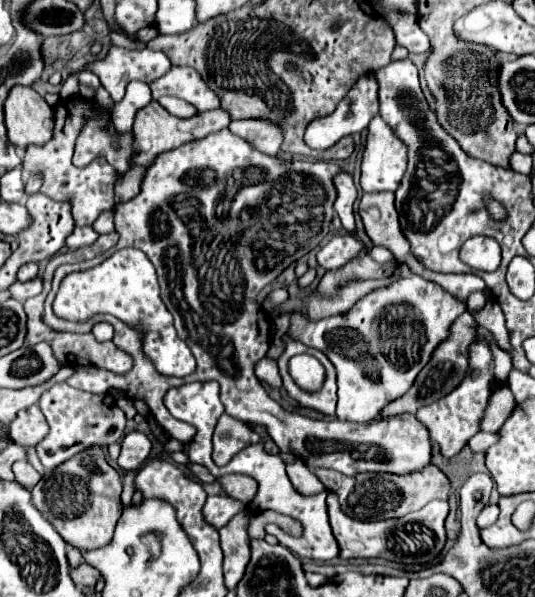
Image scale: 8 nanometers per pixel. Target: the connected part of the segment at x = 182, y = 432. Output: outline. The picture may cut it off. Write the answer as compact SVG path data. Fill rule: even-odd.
M227 128L209 134L201 140L193 140L189 144L183 144L175 150L163 152L157 156L157 162L151 164L151 168L145 174L145 180L141 182L141 192L115 208L115 230L119 234L119 244L113 250L119 250L121 246L135 246L147 254L151 264L157 268L163 302L167 310L171 310L173 318L181 318L181 338L191 346L191 352L197 360L197 370L187 378L171 378L163 376L155 370L153 362L143 352L143 336L139 330L131 328L123 320L117 320L115 316L99 314L84 323L72 323L63 318L57 318L53 312L53 298L61 284L61 280L79 270L93 268L101 264L107 258L107 252L99 254L93 260L77 262L77 264L63 264L57 268L53 278L53 288L45 300L45 324L49 324L53 330L62 332L89 332L97 323L96 320L111 322L115 328L113 344L117 348L123 348L135 358L135 366L131 372L123 376L105 376L105 370L97 370L93 364L85 366L73 366L75 374L67 380L71 386L81 388L83 391L95 394L106 394L109 388L121 390L127 398L133 400L145 400L151 408L151 414L161 424L161 428L181 444L187 444L195 430L179 422L170 414L163 404L163 396L169 388L183 386L187 382L193 382L193 376L209 376L209 380L219 382L221 386L221 402L225 412L237 420L265 426L269 436L281 446L281 452L291 452L299 456L309 468L333 468L337 472L343 472L347 476L355 476L359 472L393 472L393 474L405 474L413 472L417 468L423 468L431 460L431 440L425 426L413 416L413 414L397 414L387 418L375 418L369 424L353 424L353 422L341 422L341 420L313 420L305 418L301 414L285 410L279 402L267 396L261 382L255 376L255 364L267 354L271 344L271 324L267 324L267 316L257 304L257 294L273 282L289 264L297 262L301 256L305 256L309 250L317 248L323 238L329 232L331 220L333 220L333 204L337 200L337 190L333 184L333 176L341 172L341 166L335 162L305 162L305 160L279 160L275 156L265 156L257 150L253 150L245 140L233 136ZM377 446L379 456L383 460L363 460L363 448Z

